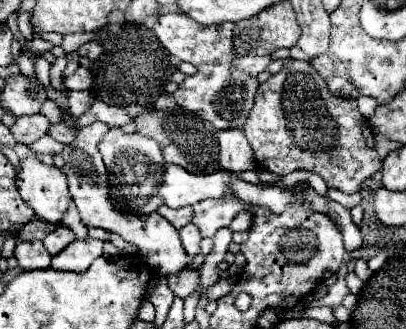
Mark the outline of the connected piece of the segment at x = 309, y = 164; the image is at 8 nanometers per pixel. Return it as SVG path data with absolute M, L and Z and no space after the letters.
M289 58L281 72L273 74L259 86L253 110L243 130L253 148L255 162L261 170L275 176L287 176L295 170L315 172L325 180L329 188L337 188L343 194L355 194L361 190L361 184L381 168L381 158L377 156L373 146L373 130L363 116L355 118L355 114L359 114L355 98L335 96L309 62Z

